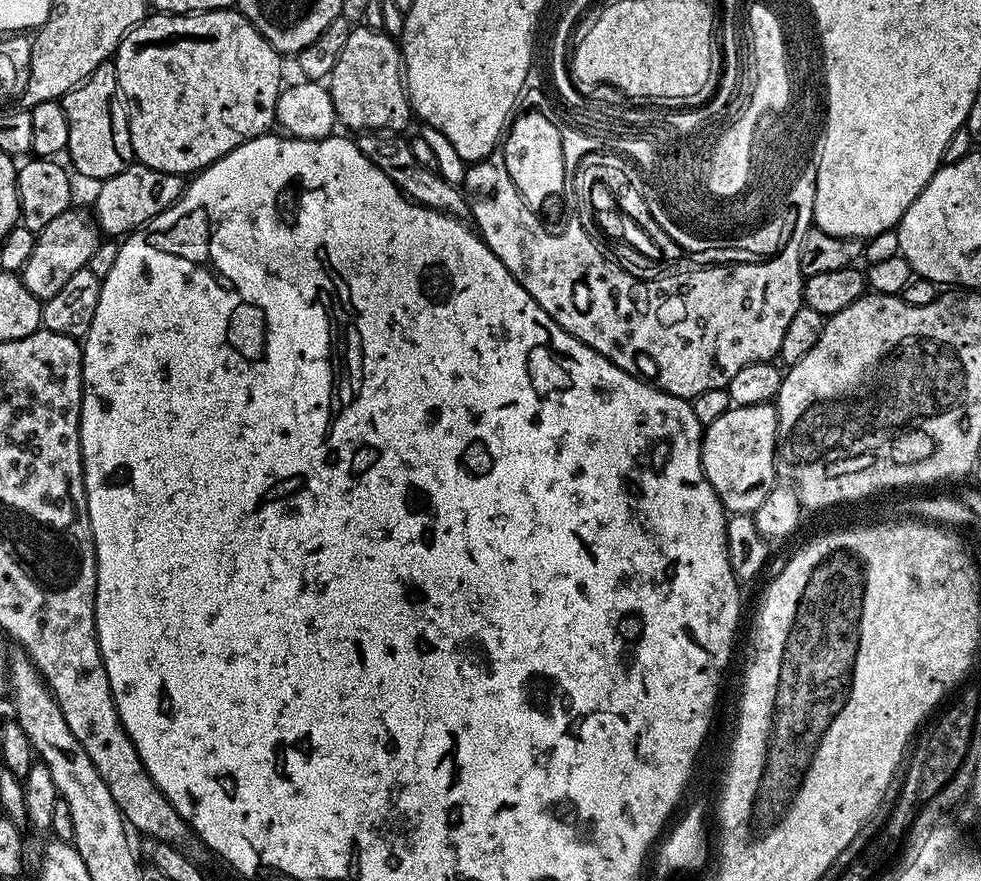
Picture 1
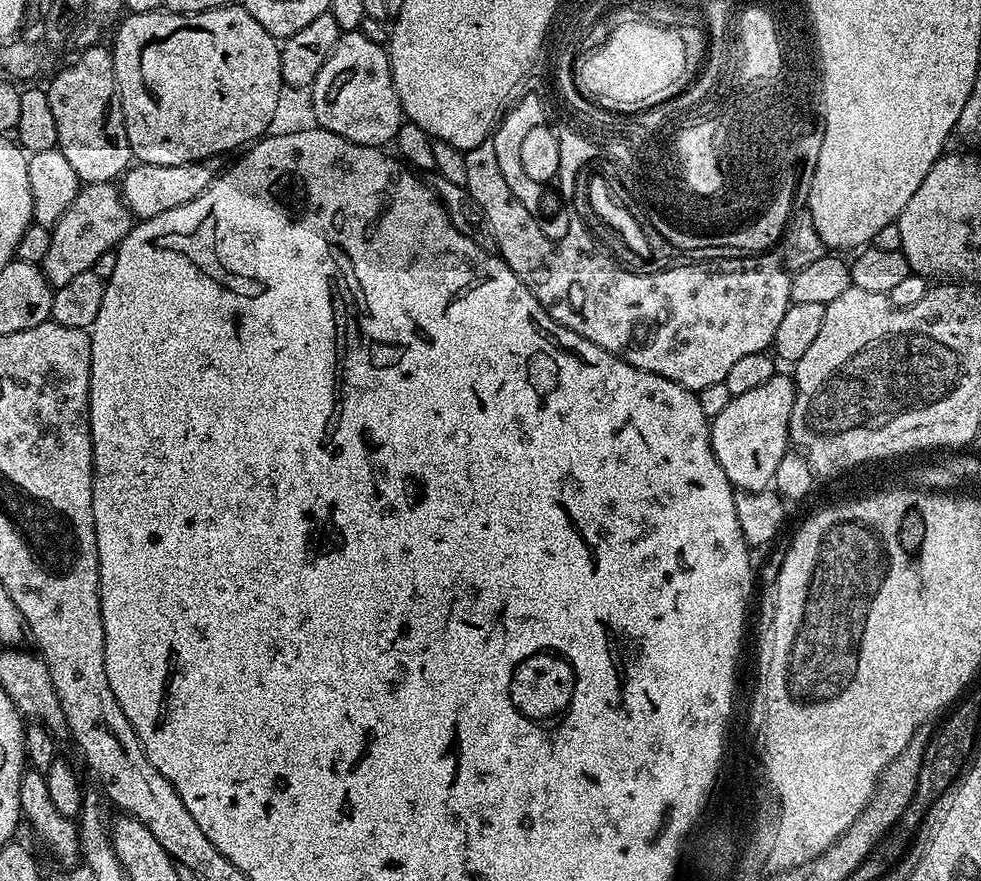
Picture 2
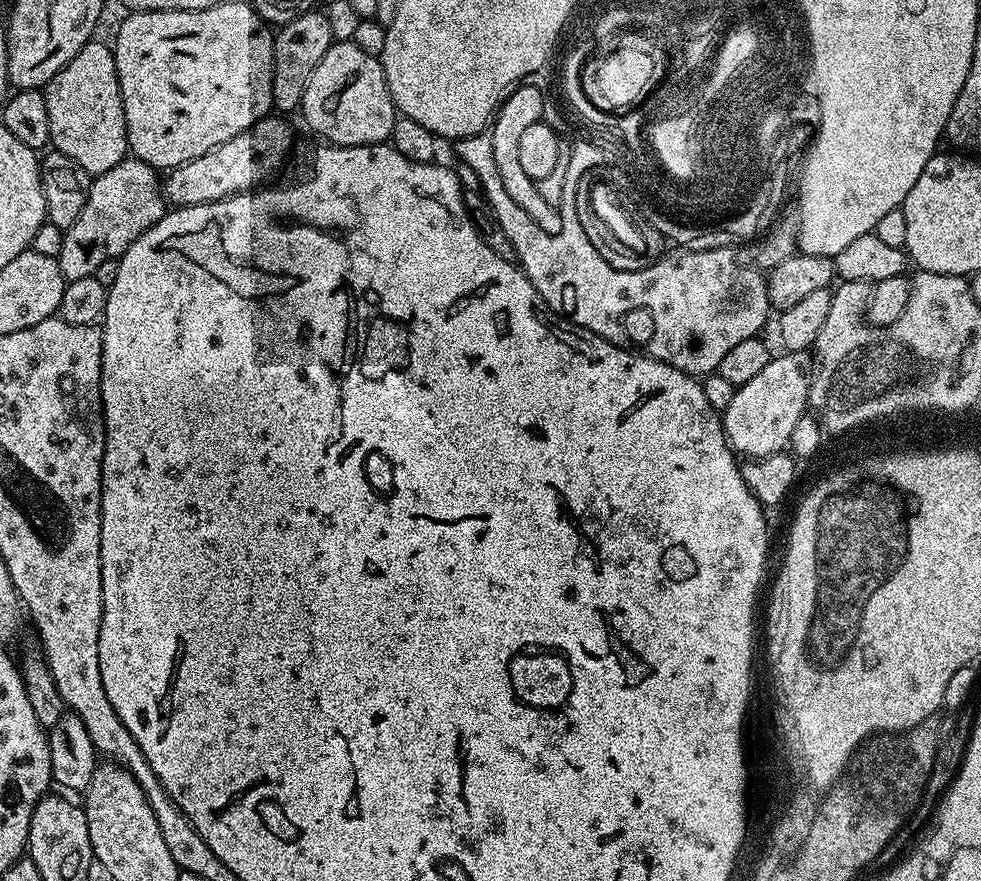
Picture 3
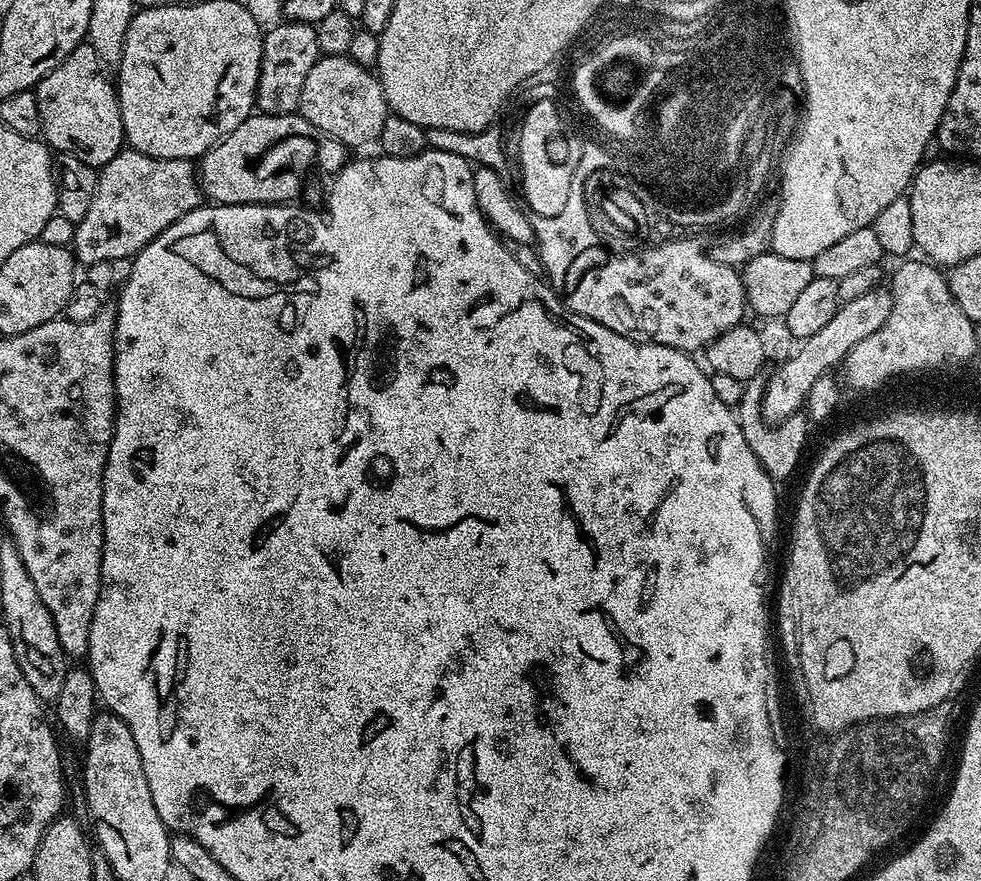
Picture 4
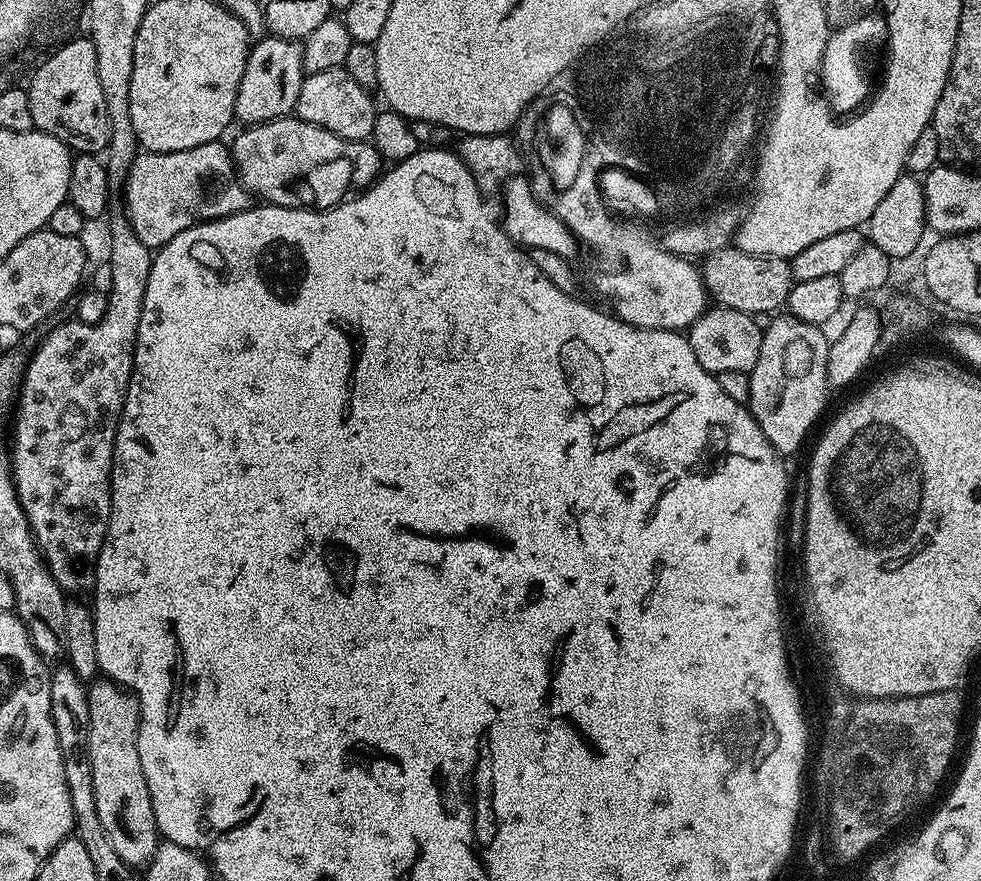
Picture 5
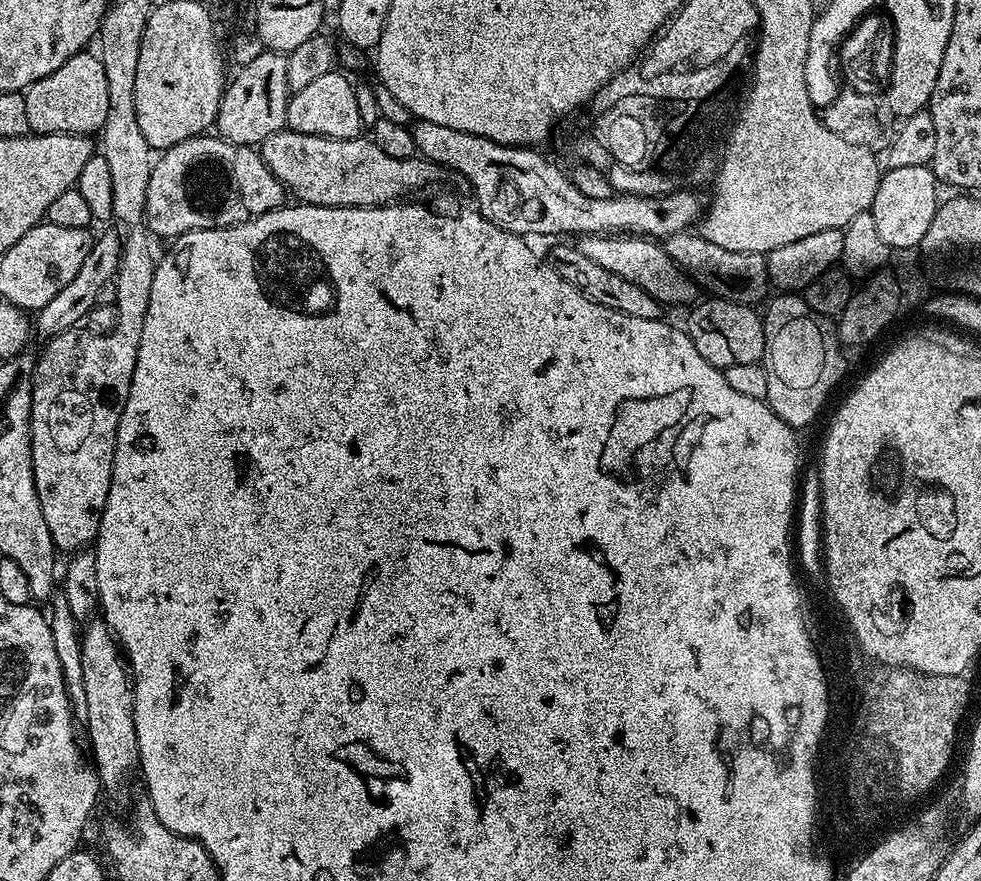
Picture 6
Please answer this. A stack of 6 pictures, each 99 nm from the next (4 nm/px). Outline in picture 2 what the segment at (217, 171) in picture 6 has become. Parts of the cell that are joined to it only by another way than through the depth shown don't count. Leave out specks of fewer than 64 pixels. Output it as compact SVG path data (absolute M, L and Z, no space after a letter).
M115 183L84 184L70 210L52 228L50 251L43 262L44 276L53 289L66 286L70 278L83 272L91 272L102 254L113 251L134 227L134 217L124 205L121 189Z

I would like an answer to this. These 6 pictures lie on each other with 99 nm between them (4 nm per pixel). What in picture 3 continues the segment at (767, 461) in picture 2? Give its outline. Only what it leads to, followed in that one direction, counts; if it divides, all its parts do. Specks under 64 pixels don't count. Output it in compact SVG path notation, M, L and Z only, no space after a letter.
M781 351L779 355L773 355L766 362L766 367L755 378L750 378L750 382L737 387L734 399L730 401L730 406L726 406L726 410L722 414L724 433L728 443L731 444L733 452L741 457L763 458L773 456L776 452L785 451L788 448L790 434L794 434L794 426L798 426L800 419L809 411L808 395L812 382L809 373L814 368L813 357L808 352Z

